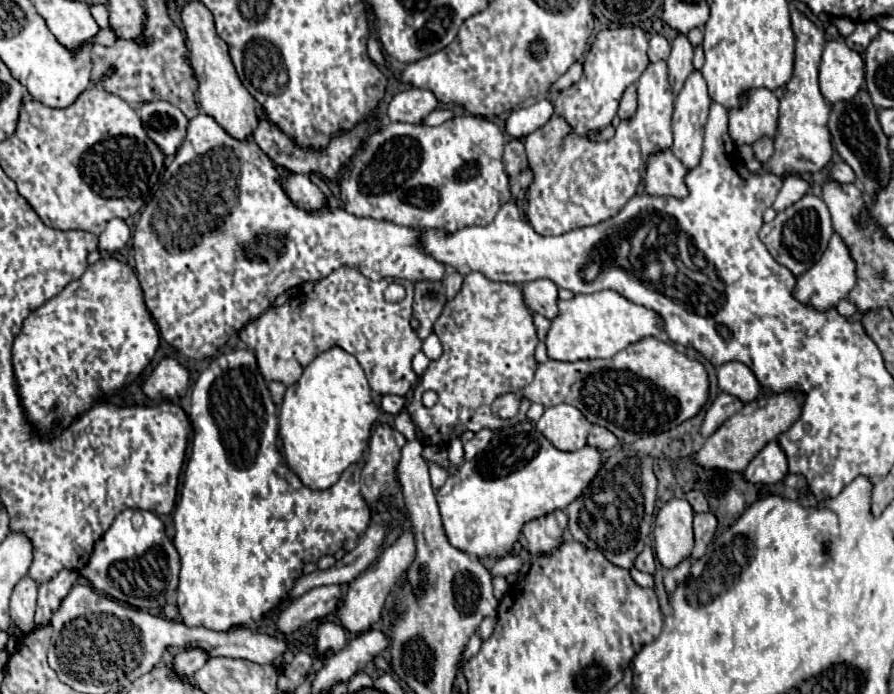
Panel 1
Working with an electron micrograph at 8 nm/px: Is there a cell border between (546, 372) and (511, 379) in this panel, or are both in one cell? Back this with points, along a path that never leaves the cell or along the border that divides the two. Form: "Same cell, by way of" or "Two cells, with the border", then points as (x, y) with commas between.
Two cells, with the border (497, 416), (492, 412), (493, 401), (497, 397), (509, 393), (518, 393), (523, 387), (529, 385), (534, 379), (539, 361)

